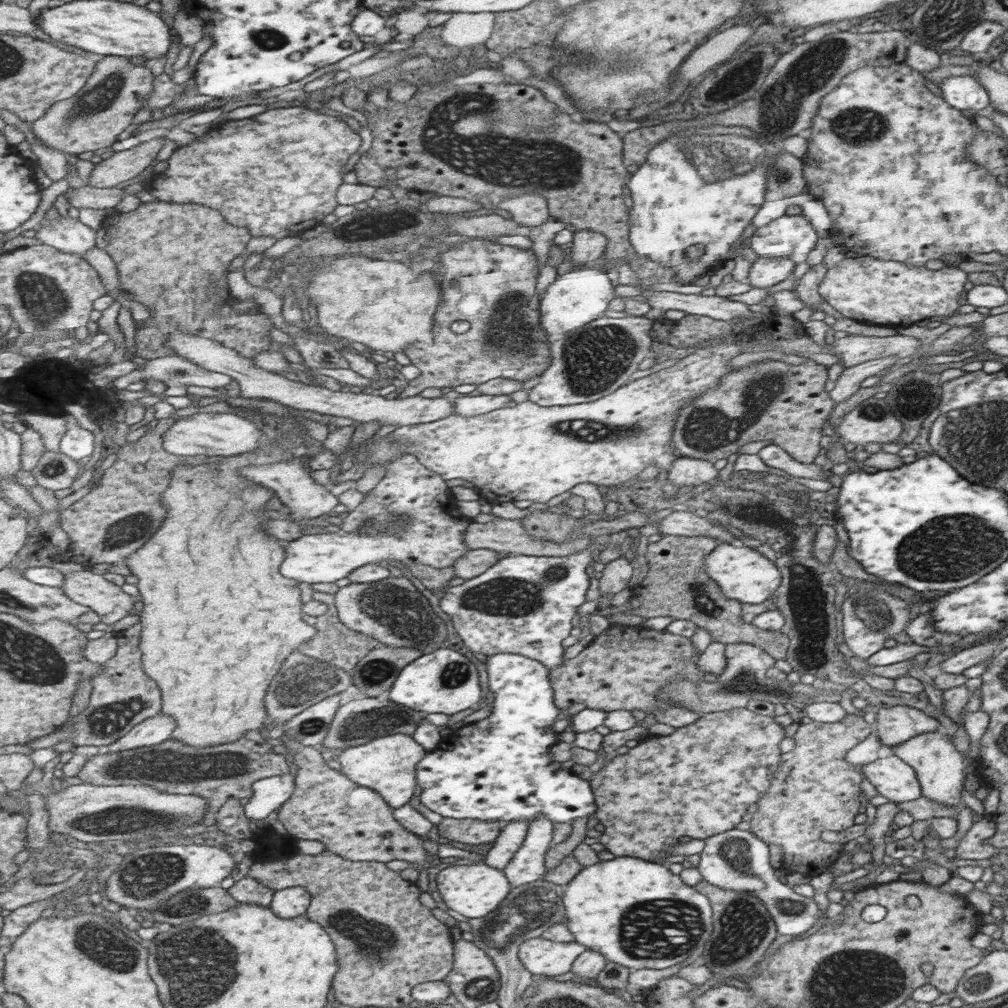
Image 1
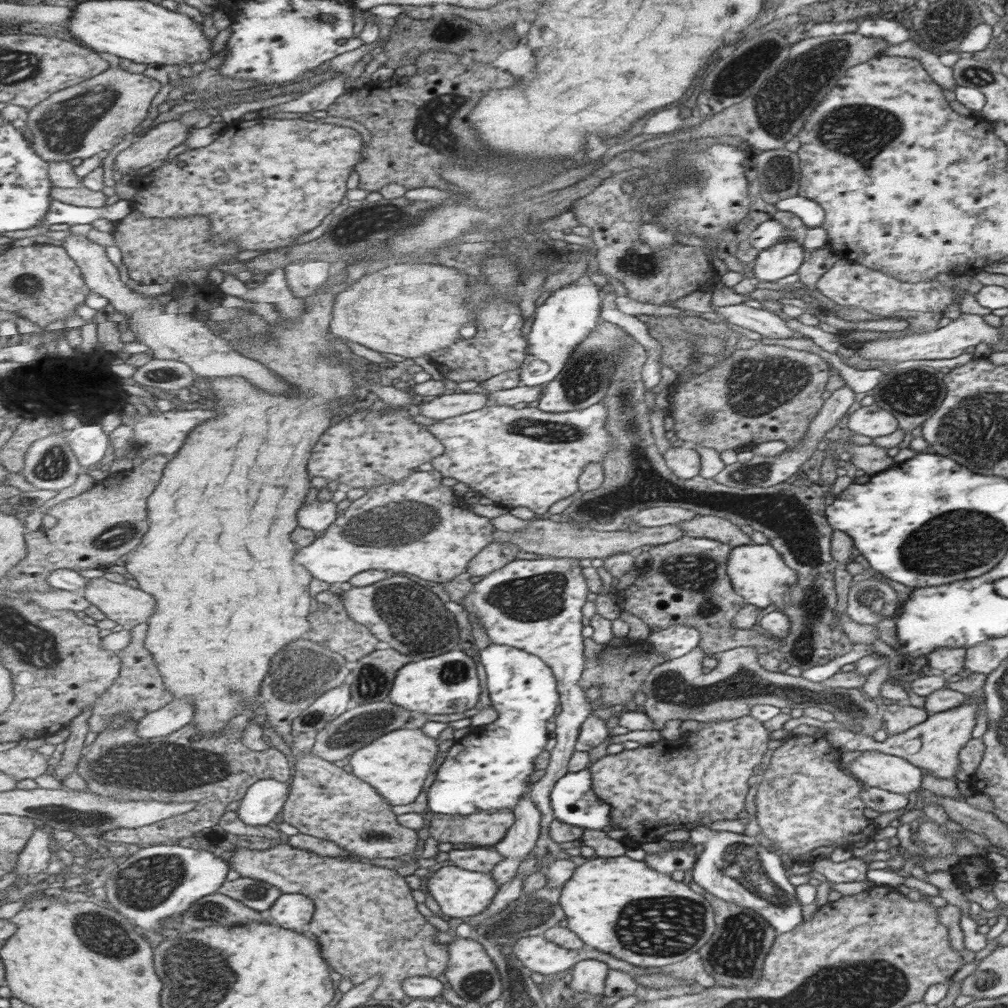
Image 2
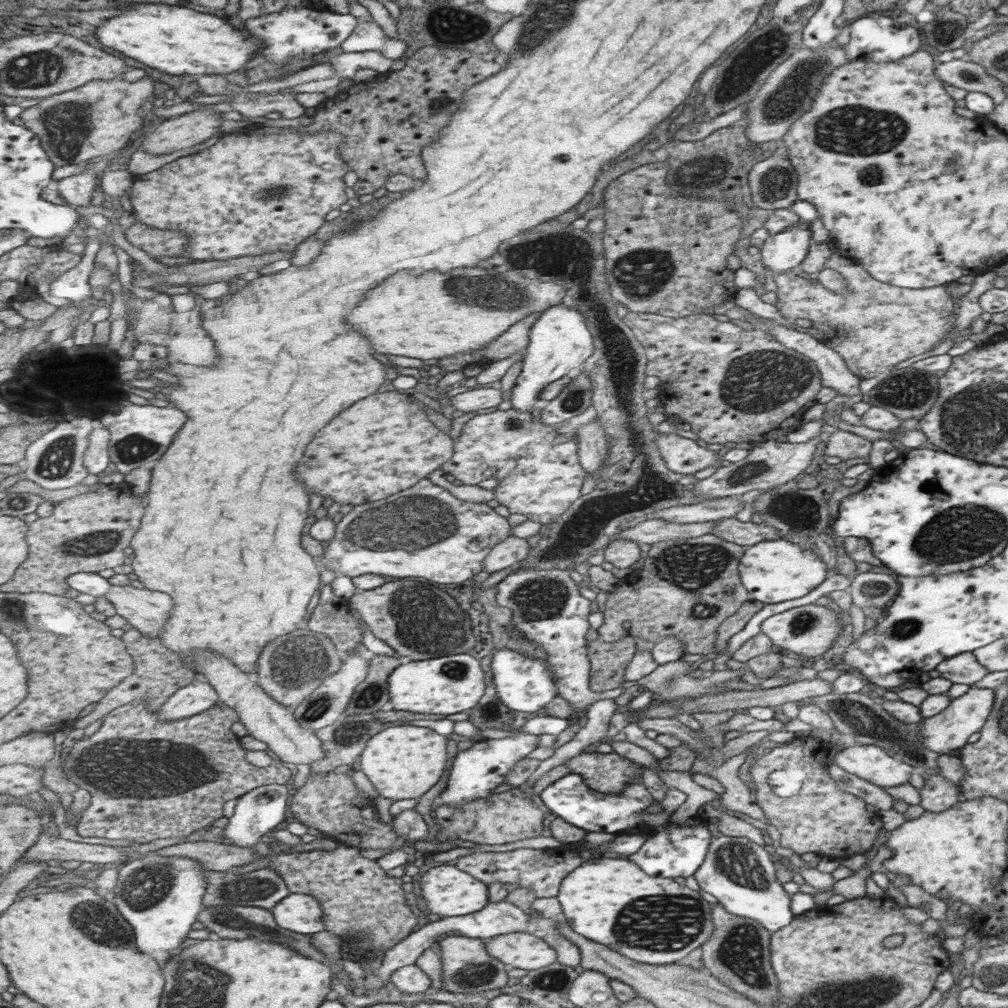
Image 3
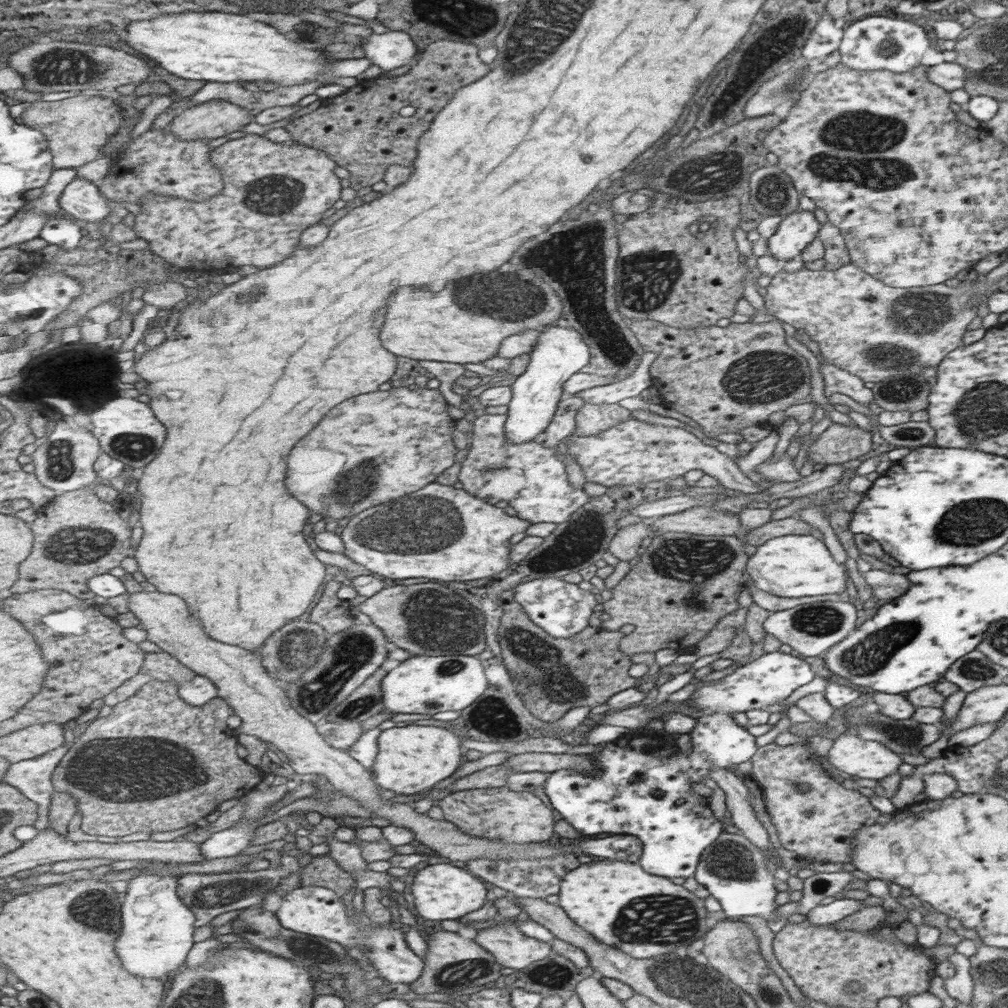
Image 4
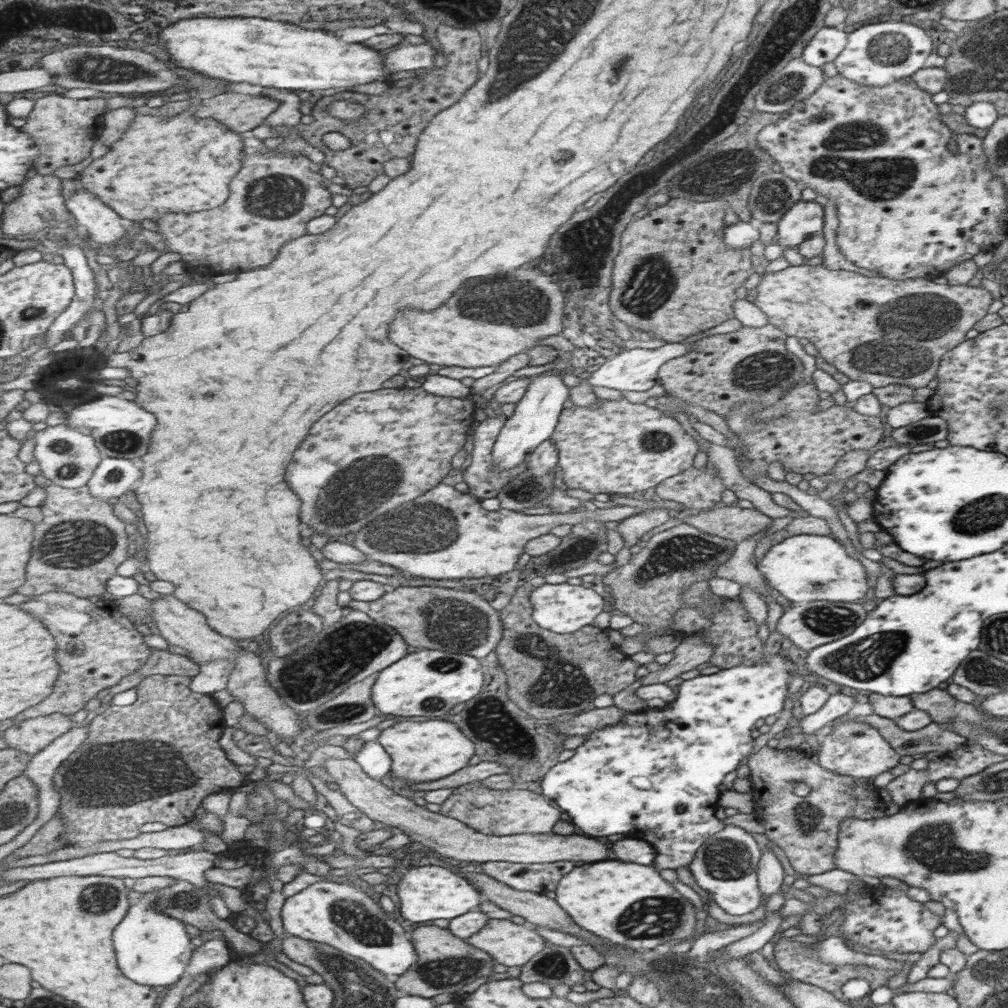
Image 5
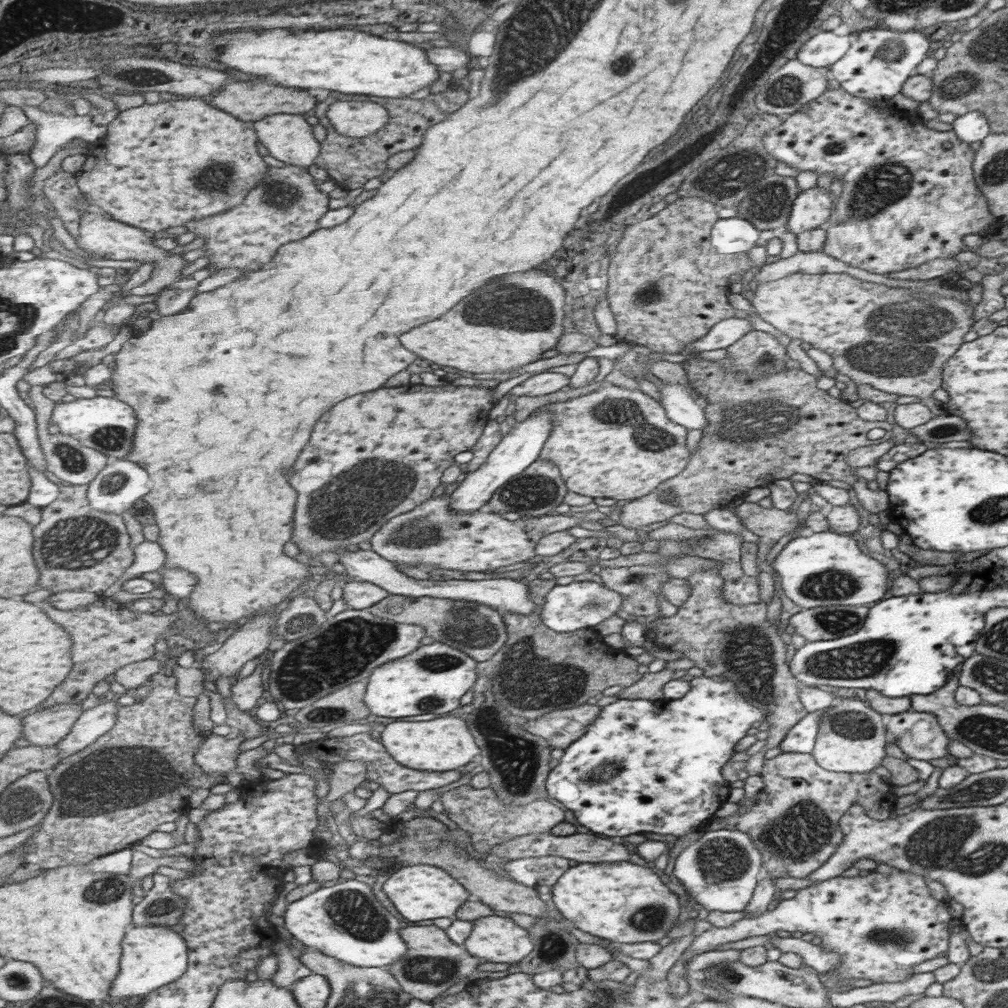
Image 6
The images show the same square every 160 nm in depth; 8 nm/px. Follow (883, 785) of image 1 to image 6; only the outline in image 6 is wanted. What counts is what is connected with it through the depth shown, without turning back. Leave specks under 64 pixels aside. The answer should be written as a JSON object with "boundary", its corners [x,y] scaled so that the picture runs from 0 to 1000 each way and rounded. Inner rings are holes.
{"boundary":[[[860,684],[859,687],[860,690],[856,692],[862,696],[862,700],[850,692],[834,692],[832,698],[827,696],[812,712],[812,725],[804,749],[814,762],[844,769],[860,767],[872,759],[878,750],[877,740],[881,734],[877,721],[879,711],[902,703],[903,692],[882,692],[866,684]]]}

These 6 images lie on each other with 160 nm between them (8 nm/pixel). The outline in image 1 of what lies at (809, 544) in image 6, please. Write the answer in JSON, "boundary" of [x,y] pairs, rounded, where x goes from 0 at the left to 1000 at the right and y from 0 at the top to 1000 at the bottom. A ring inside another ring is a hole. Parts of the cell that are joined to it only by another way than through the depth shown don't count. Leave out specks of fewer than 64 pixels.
{"boundary":[[[712,538],[711,543],[698,552],[698,566],[705,575],[710,576],[720,592],[729,594],[737,599],[753,599],[774,581],[774,565],[769,563],[769,559],[759,552],[740,544],[737,541],[723,541],[722,538]]]}

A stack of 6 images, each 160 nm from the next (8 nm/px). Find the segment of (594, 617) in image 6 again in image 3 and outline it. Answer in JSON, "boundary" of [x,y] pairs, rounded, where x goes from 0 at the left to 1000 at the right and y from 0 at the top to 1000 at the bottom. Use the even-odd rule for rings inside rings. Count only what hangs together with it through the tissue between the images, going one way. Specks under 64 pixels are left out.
{"boundary":[[[516,563],[502,570],[491,582],[492,599],[504,603],[509,619],[525,635],[525,639],[542,647],[542,655],[552,671],[552,688],[560,691],[568,702],[567,710],[563,712],[563,719],[576,714],[576,706],[580,706],[591,694],[609,693],[620,687],[619,683],[590,688],[584,685],[583,645],[580,645],[580,627],[585,623],[582,621],[584,595],[572,587],[563,564]]]}

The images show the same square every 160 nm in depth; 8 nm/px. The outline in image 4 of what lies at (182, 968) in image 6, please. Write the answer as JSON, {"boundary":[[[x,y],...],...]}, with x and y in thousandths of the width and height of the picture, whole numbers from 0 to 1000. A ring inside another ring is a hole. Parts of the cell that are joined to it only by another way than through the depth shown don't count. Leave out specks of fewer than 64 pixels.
{"boundary":[[[140,866],[127,875],[121,898],[121,918],[116,933],[123,959],[142,970],[162,970],[178,962],[193,937],[193,906],[179,889],[176,869]]]}

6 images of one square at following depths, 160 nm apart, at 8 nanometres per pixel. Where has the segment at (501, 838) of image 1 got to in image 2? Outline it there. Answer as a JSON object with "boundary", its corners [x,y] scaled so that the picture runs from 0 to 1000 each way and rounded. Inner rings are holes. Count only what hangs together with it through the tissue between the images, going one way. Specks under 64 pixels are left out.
{"boundary":[[[525,787],[516,790],[508,805],[511,811],[509,817],[502,823],[498,832],[487,839],[498,849],[497,855],[486,863],[487,870],[495,879],[507,874],[518,861],[521,849],[531,839],[535,827],[536,806],[526,793]]]}

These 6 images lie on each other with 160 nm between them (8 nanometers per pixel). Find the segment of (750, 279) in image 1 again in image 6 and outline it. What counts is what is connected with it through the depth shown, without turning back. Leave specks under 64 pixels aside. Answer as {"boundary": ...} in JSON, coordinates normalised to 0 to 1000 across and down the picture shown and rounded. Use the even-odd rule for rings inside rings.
{"boundary":[[[809,184],[807,187],[793,189],[787,197],[778,227],[792,233],[816,224],[825,208],[825,194],[822,188]]]}

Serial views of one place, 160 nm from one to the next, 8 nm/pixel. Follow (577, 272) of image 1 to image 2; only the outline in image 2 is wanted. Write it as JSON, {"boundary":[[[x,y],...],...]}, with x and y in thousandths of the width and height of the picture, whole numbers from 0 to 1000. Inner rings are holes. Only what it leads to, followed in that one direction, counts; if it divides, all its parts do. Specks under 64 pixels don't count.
{"boundary":[[[576,275],[547,291],[530,308],[529,319],[523,331],[523,358],[513,367],[517,382],[533,384],[547,379],[563,363],[563,355],[578,336],[590,326],[594,312],[594,286],[588,280],[576,280]]]}

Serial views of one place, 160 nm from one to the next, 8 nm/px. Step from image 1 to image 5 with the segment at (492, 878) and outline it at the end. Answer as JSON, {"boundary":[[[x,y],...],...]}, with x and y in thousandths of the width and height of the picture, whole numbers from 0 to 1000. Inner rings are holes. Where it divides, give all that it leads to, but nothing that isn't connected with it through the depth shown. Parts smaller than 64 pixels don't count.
{"boundary":[[[434,858],[409,860],[395,876],[394,887],[397,892],[399,910],[410,916],[430,913],[450,913],[453,909],[471,903],[477,895],[475,883],[466,874],[445,861]]]}

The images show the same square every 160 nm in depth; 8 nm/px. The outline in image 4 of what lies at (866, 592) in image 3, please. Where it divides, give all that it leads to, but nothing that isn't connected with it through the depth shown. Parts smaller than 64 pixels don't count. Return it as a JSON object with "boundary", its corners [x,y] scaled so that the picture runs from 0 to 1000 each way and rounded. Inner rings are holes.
{"boundary":[[[862,564],[856,568],[856,572],[865,585],[866,595],[872,593],[872,595],[883,596],[894,591],[902,583],[902,577],[895,569]]]}

